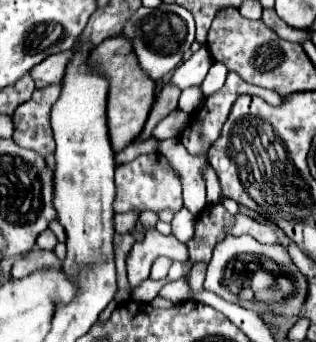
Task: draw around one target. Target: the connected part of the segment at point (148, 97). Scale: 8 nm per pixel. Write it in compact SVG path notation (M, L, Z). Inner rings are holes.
M124 36L106 38L96 50L90 52L88 66L98 70L110 84L108 88L108 130L112 150L118 154L122 152L134 138L142 132L148 112L154 102L154 88L156 84L148 74L144 74L136 62L136 54L132 54L132 44Z

